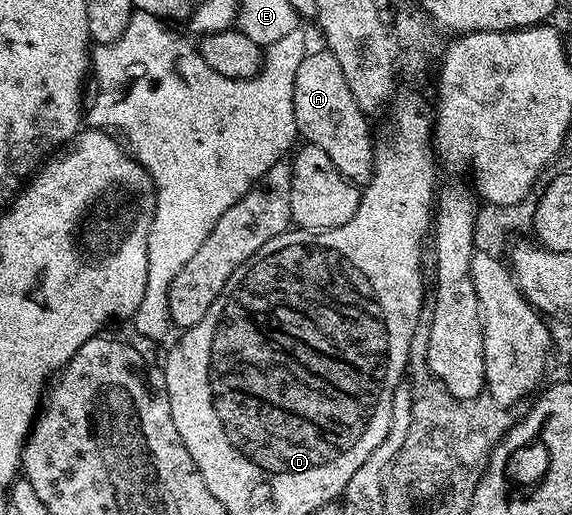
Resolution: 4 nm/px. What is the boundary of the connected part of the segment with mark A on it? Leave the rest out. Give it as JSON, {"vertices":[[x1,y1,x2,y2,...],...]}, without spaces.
{"vertices":[[312,49,305,60,301,60,297,80,293,80,293,116,297,120,299,138,306,145,321,148,343,178,356,184,369,181,375,172,373,134,371,138,371,126,367,123,370,121,357,100,353,100,341,64,337,64,337,56,333,56,330,50]]}

